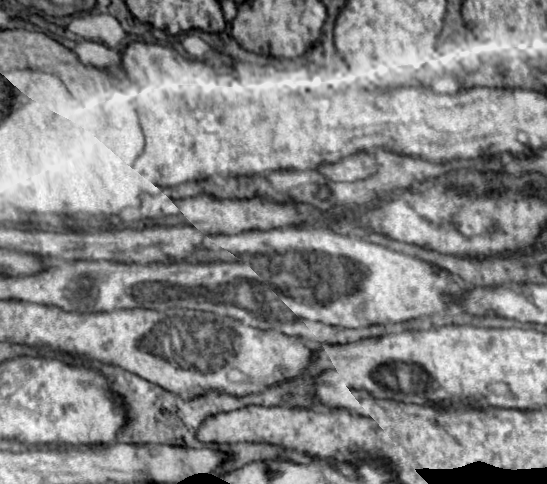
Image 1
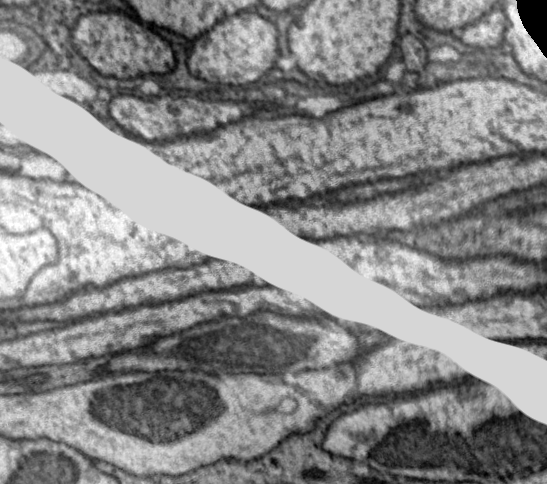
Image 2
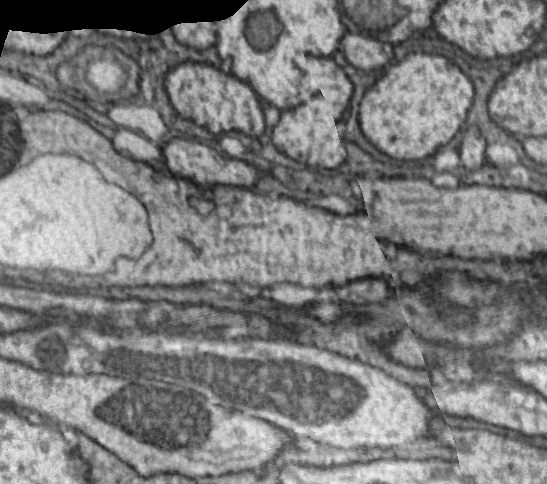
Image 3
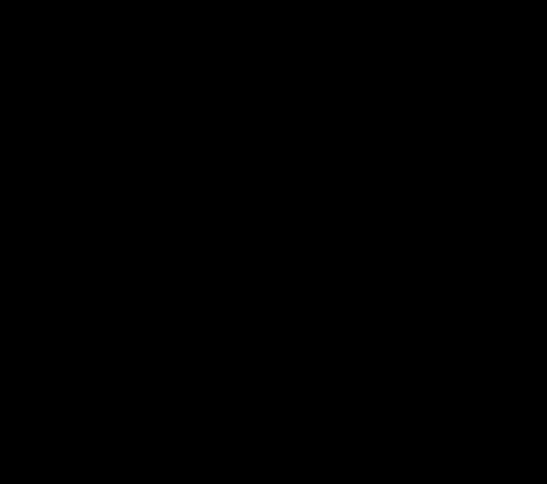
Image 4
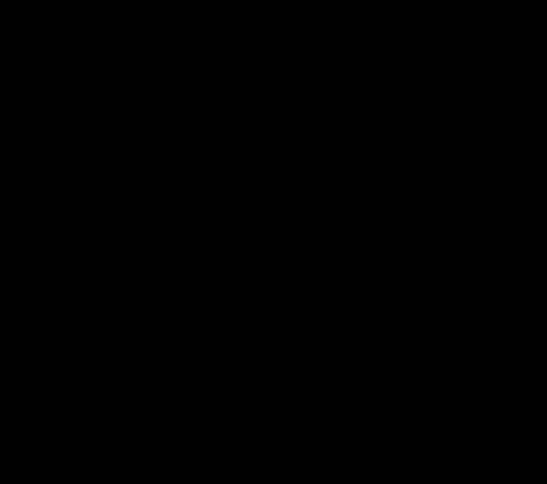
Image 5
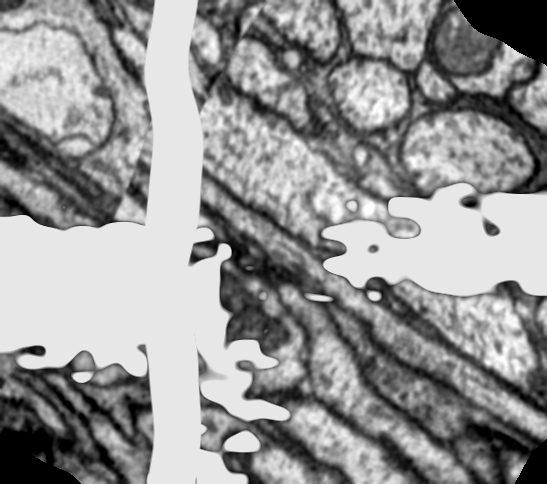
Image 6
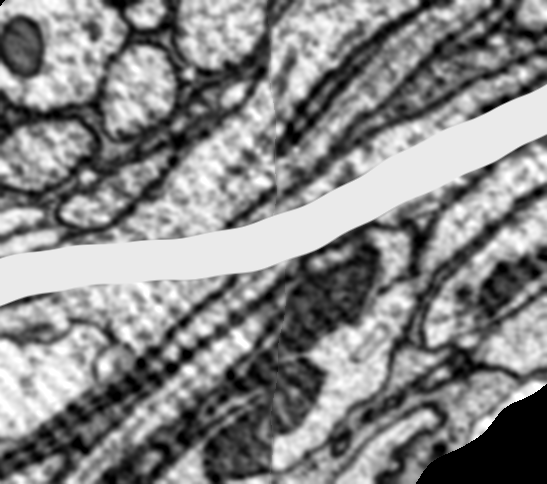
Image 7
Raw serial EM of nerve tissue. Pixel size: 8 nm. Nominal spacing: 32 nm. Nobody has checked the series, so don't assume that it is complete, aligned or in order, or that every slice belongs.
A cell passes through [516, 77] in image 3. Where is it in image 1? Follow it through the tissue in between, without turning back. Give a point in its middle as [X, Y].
[512, 0]

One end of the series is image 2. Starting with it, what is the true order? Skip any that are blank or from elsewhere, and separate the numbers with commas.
2, 7, 6, 3, 1

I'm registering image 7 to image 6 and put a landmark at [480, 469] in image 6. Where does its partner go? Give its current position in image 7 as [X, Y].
[533, 42]

